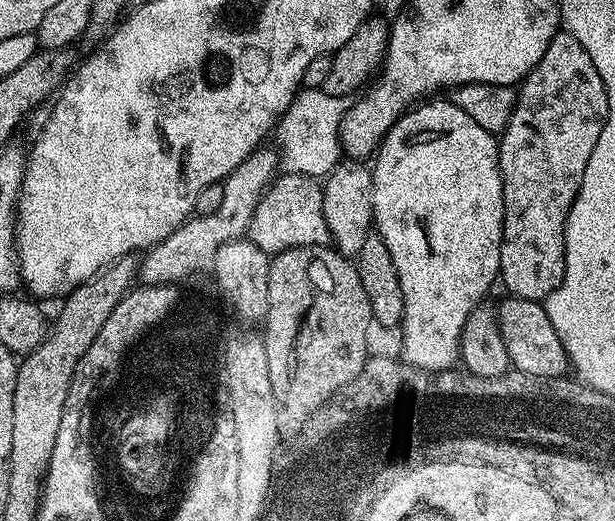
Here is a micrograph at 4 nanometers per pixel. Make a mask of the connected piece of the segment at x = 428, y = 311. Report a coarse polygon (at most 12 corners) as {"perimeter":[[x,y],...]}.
{"perimeter":[[449,100],[372,158],[373,229],[431,372],[499,281],[499,139]]}

